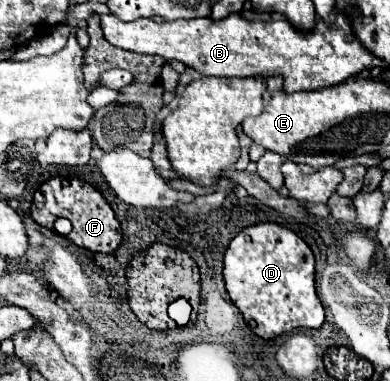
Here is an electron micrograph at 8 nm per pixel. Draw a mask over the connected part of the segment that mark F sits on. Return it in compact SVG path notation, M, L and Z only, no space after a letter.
M51 178L39 186L35 192L33 204L31 204L31 216L37 224L53 230L53 222L57 218L67 218L73 224L73 230L69 232L69 240L75 242L81 248L87 248L91 252L103 252L103 254L113 254L121 240L121 224L115 218L115 212L107 204L107 200L87 182L79 178Z

